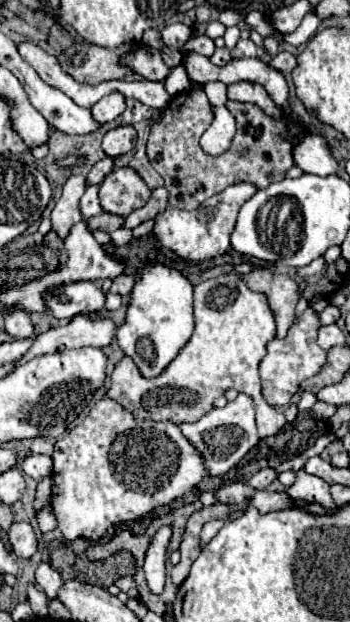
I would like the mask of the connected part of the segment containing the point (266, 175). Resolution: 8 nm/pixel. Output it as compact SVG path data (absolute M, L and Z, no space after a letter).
M189 89L175 95L159 121L153 123L147 141L147 157L155 171L165 179L169 205L183 211L193 211L211 195L217 195L225 187L241 181L249 181L257 189L265 189L271 183L285 179L285 173L295 165L293 147L299 137L289 135L289 127L285 123L265 115L257 105L251 103L227 101L227 109L237 119L237 133L231 149L221 157L209 157L199 147L199 137L205 133L205 129L209 129L213 119L213 107L203 89Z

